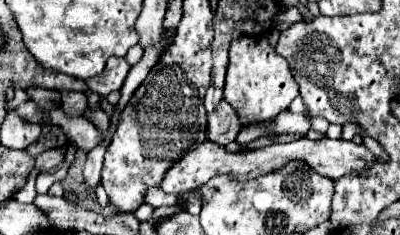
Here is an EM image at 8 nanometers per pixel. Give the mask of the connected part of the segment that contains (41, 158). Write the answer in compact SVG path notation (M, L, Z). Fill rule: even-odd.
M51 148L51 150L47 150L35 158L35 168L39 168L39 172L49 172L51 168L57 168L61 162L63 162L61 150Z

